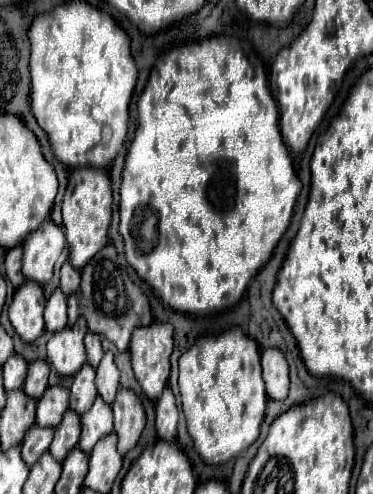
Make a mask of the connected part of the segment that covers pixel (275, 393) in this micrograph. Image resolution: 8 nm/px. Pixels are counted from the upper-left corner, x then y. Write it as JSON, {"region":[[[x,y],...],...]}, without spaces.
{"region":[[[265,349],[261,355],[263,379],[267,385],[267,395],[275,401],[287,399],[289,393],[289,365],[279,349]]]}

